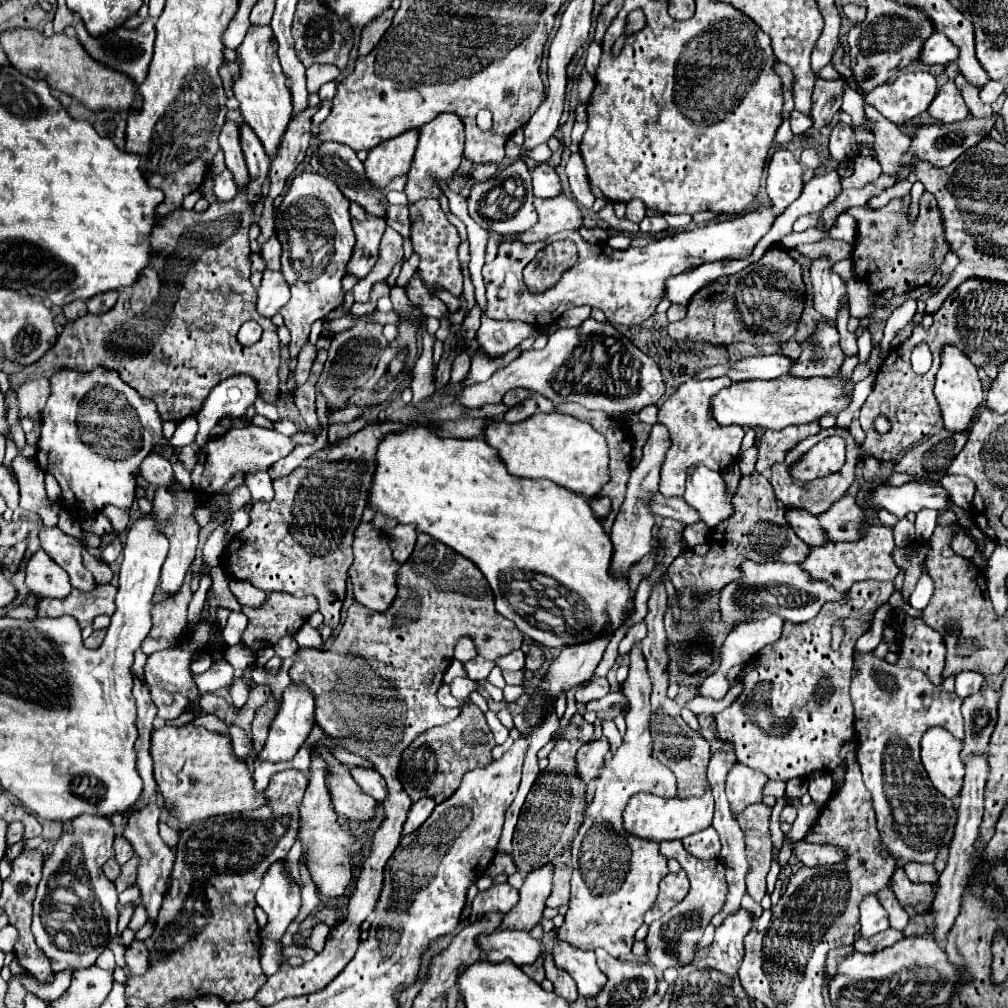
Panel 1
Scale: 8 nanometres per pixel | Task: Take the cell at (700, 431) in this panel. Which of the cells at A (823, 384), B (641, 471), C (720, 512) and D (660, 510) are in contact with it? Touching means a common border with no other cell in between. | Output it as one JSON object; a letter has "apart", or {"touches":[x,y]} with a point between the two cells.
{"A":{"touches":[713,414]},"B":{"touches":[665,452]},"C":{"touches":[692,465]},"D":{"touches":[668,495]}}

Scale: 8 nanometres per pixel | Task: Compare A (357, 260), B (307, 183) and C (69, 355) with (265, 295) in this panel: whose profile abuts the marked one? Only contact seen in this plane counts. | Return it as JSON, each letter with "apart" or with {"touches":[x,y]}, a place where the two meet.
{"A":"apart","B":{"touches":[288,288]},"C":{"touches":[256,307]}}

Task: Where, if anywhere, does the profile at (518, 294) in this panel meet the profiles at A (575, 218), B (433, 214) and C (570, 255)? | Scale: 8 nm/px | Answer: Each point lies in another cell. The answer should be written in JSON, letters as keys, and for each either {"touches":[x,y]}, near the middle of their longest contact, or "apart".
{"A":{"touches":[542,240]},"B":"apart","C":{"touches":[559,276]}}

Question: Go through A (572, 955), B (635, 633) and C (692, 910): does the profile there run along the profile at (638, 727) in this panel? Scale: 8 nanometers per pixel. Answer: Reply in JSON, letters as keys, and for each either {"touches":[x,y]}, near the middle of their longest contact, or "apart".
{"A":{"touches":[575,945]},"B":{"touches":[633,645]},"C":{"touches":[661,852]}}

